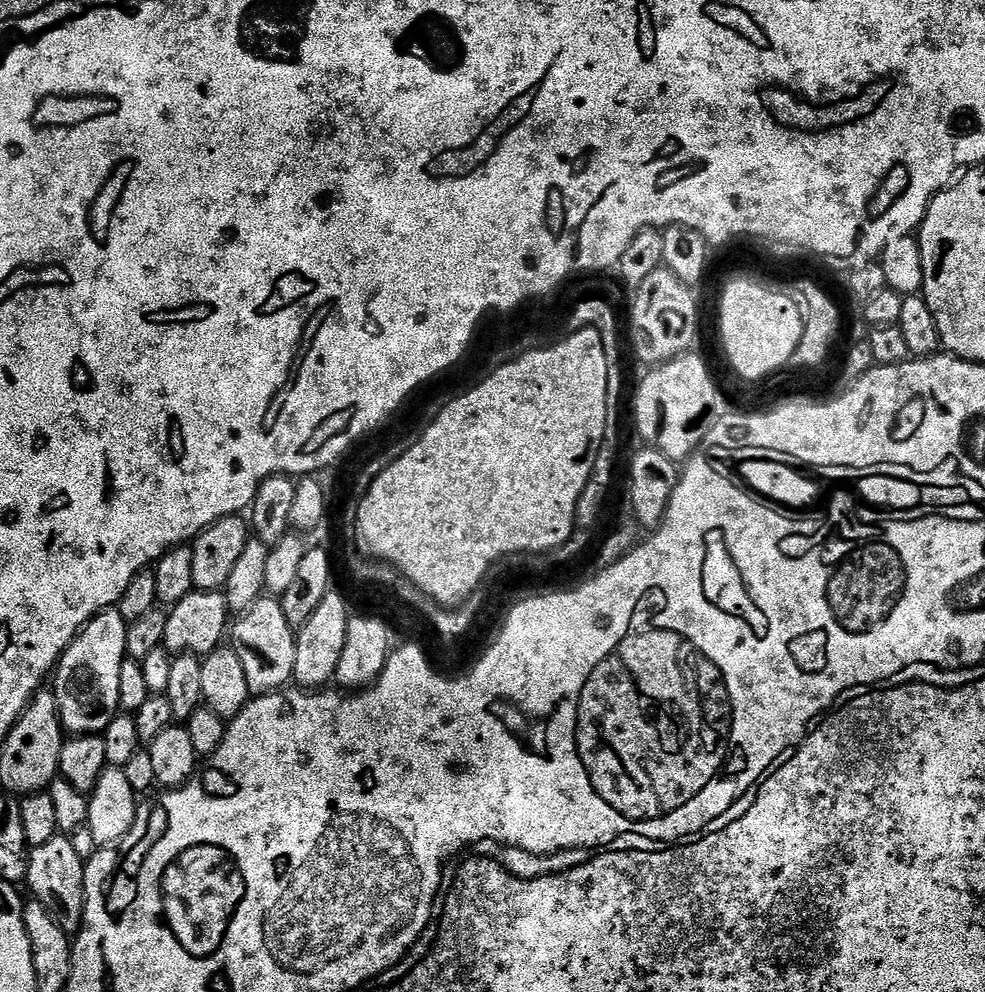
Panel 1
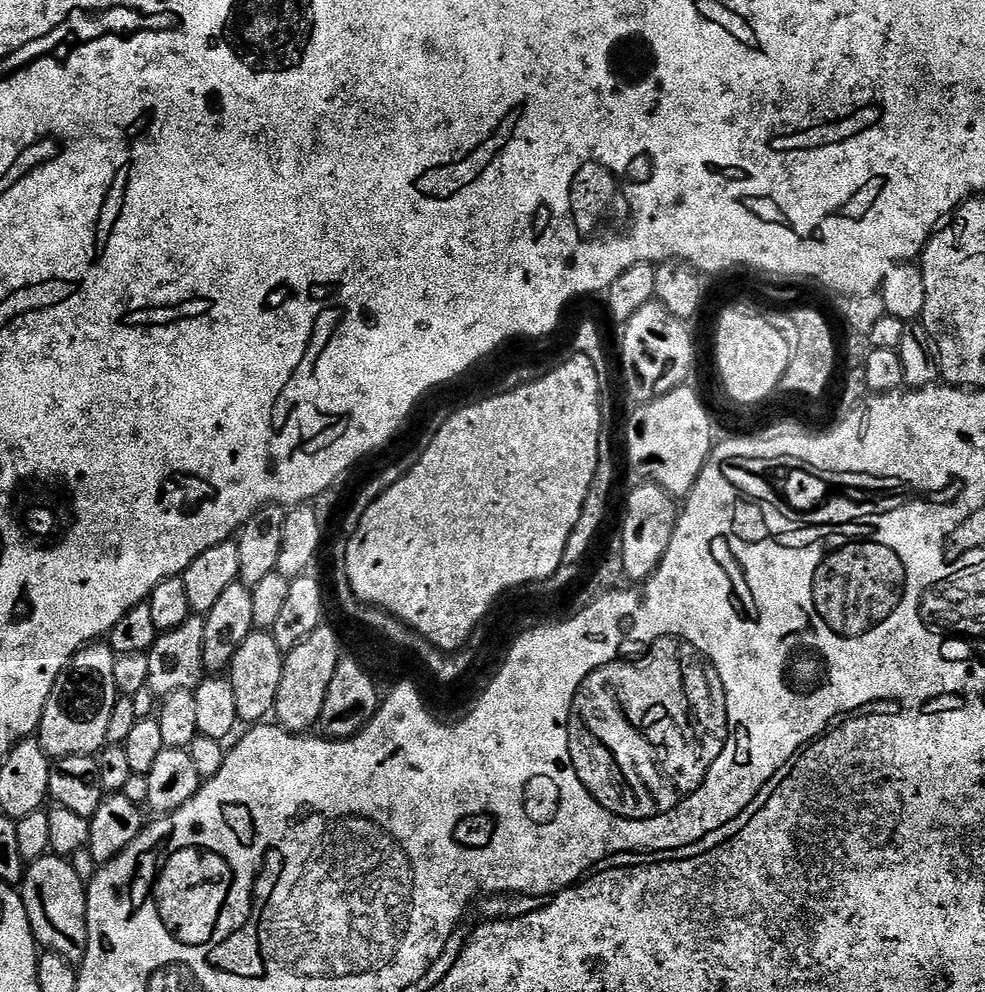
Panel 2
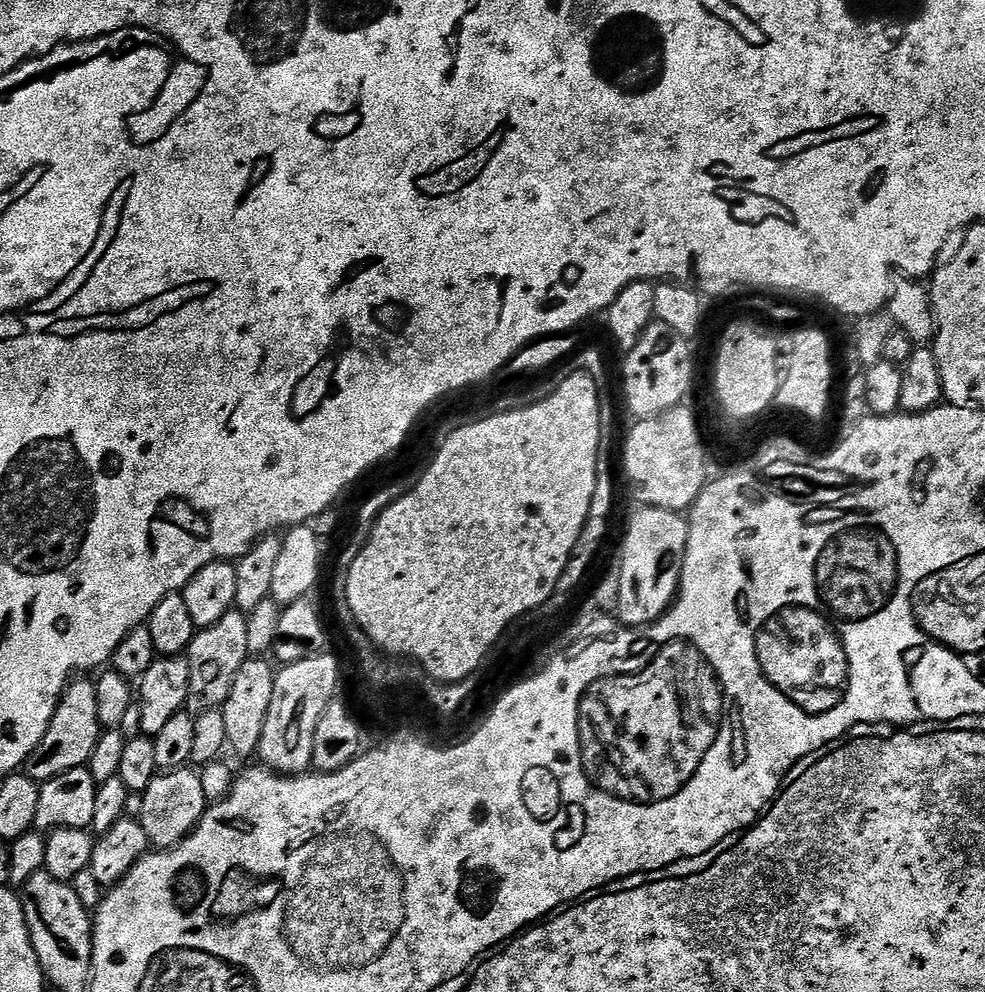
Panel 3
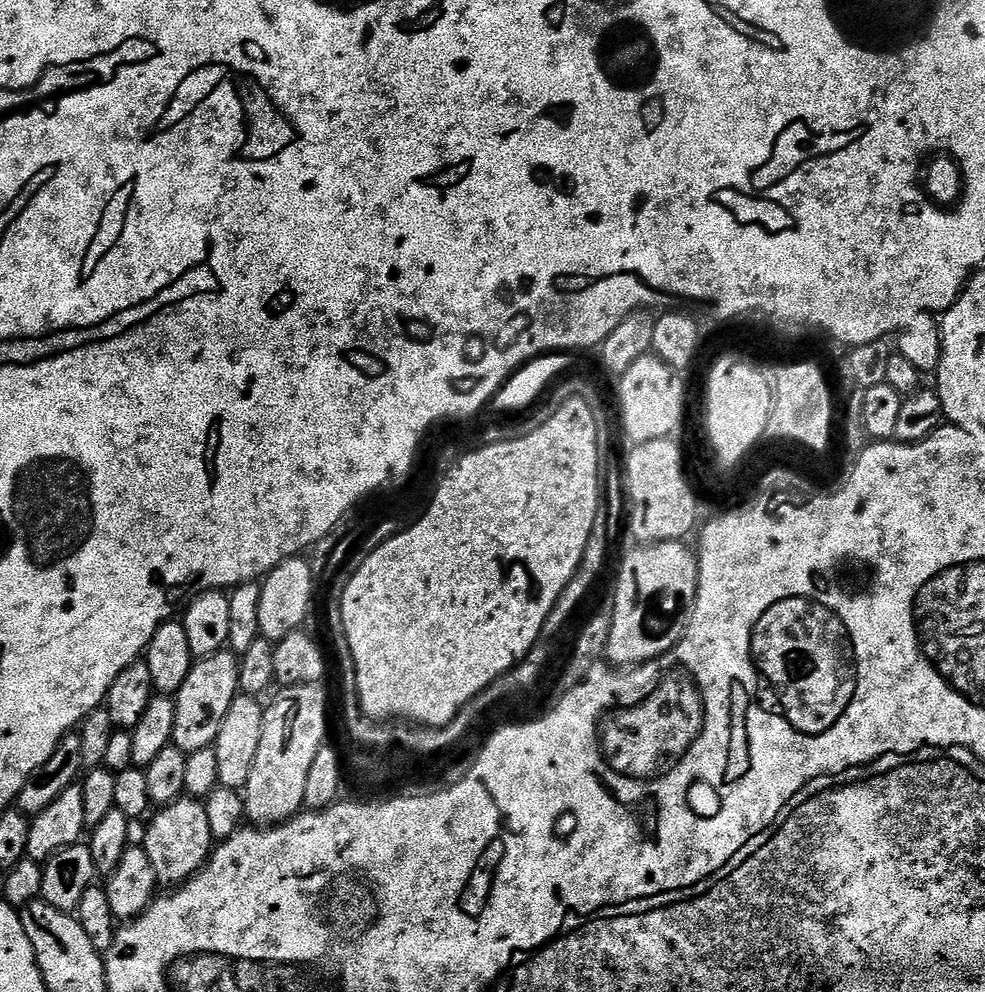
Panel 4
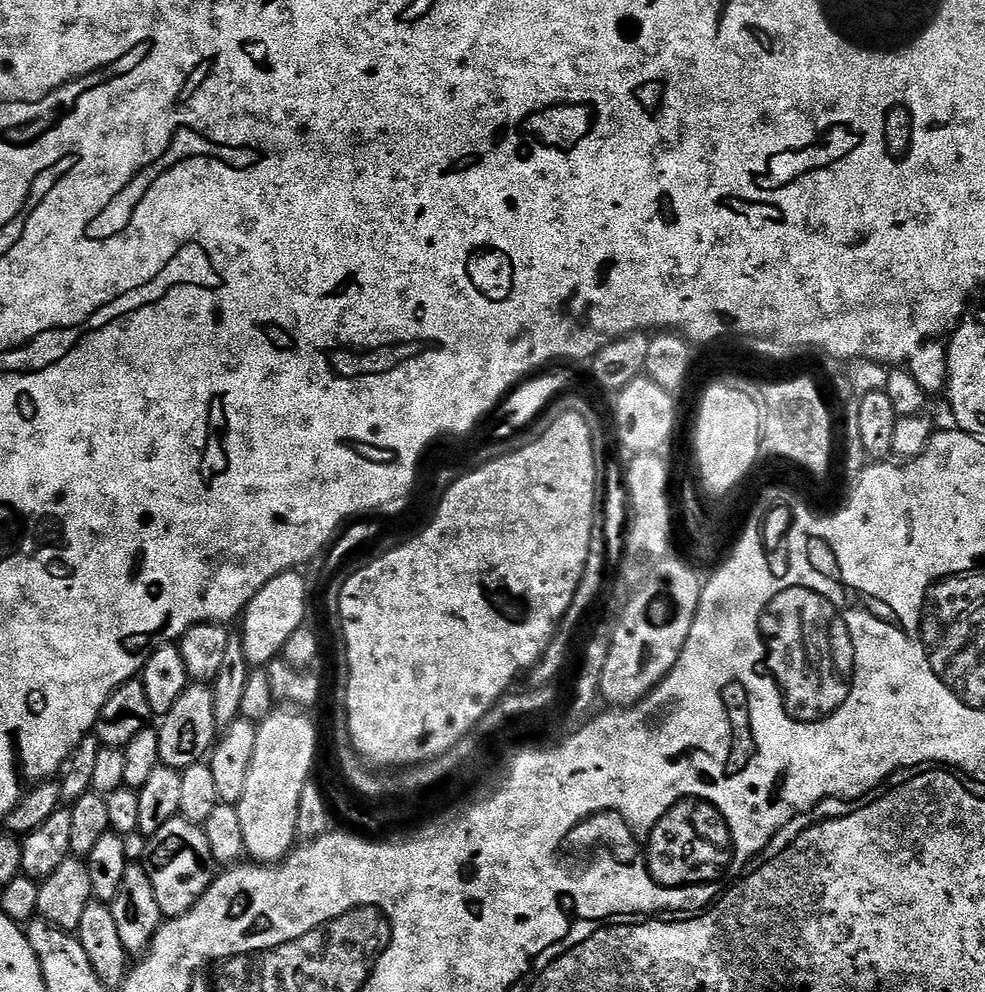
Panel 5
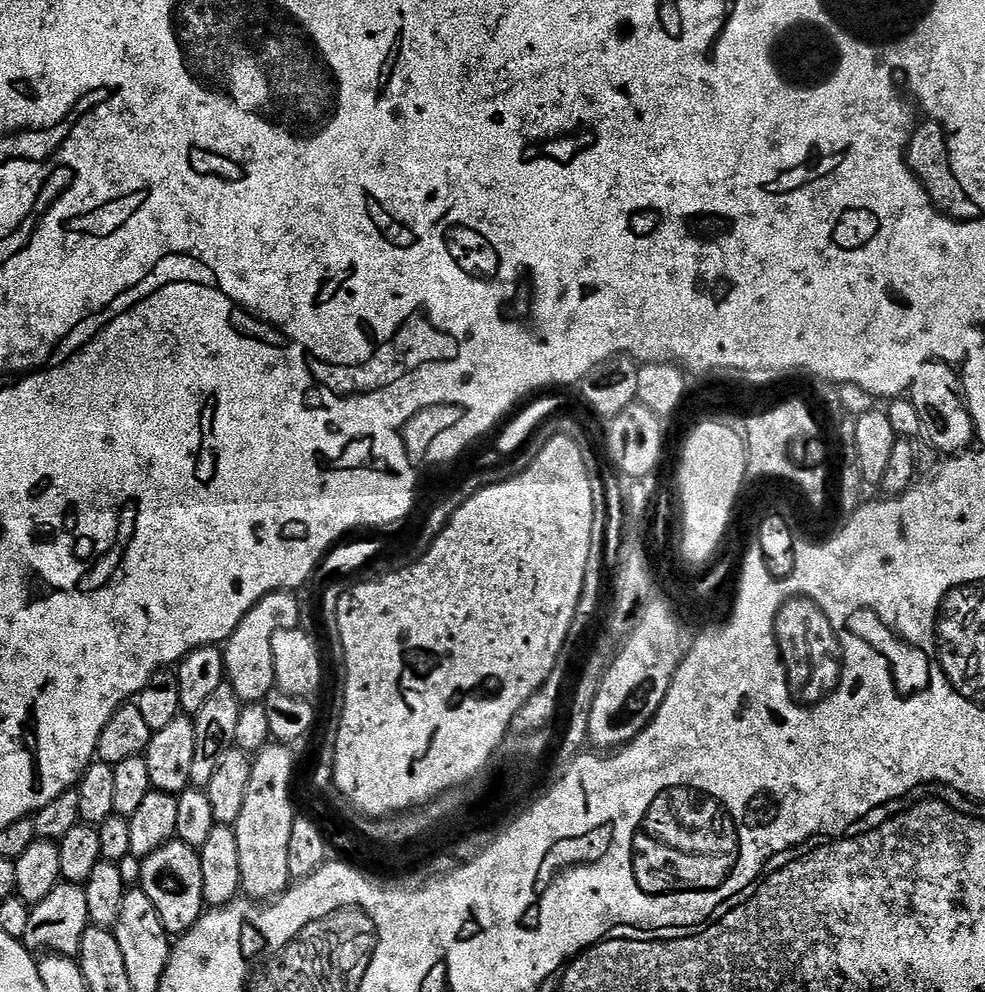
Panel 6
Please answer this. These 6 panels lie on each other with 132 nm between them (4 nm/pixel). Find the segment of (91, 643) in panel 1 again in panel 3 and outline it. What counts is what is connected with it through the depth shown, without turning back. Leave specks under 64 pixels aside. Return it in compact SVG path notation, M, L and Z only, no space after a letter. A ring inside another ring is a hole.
M88 678L73 679L60 695L54 718L50 718L46 734L42 734L42 742L38 742L38 746L28 756L26 775L31 780L43 782L64 774L66 770L83 768L94 754L94 746L98 746L102 731L98 722L98 696L95 683L91 679L84 679Z

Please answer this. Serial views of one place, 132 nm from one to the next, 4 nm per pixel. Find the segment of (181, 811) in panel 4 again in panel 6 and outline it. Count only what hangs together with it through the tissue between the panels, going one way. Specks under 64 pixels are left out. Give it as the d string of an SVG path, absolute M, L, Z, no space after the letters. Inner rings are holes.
M175 838L162 845L154 854L143 857L140 866L139 887L144 889L146 898L154 902L158 918L168 931L169 937L179 938L199 922L206 911L204 887L202 886L202 862L199 851L186 842Z

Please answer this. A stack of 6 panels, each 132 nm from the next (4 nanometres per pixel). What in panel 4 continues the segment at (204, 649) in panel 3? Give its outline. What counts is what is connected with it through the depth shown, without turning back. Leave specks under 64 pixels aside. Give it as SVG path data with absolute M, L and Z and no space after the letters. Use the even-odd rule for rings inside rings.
M221 650L199 657L193 663L190 674L186 674L186 682L182 682L174 694L176 709L172 744L185 754L215 745L218 730L222 730L222 718L226 718L226 710L230 710L230 702L234 702L238 695L239 686L240 662L237 653Z

